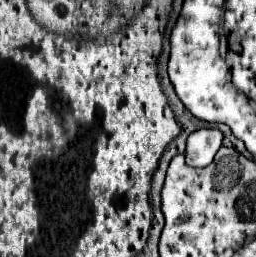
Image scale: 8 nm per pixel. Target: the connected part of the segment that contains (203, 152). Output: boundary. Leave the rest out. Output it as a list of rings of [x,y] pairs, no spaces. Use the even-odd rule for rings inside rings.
[[[215,127],[199,129],[187,139],[187,163],[191,167],[207,167],[223,143],[223,135]]]

